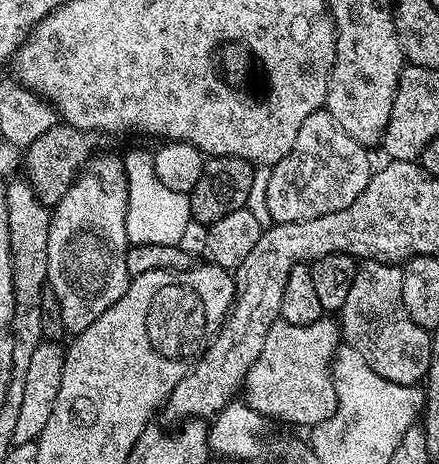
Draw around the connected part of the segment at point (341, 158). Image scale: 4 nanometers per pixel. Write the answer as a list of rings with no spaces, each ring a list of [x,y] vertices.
[[[326,110],[309,114],[301,130],[297,130],[297,142],[293,150],[271,168],[267,201],[272,210],[291,208],[289,218],[301,222],[309,218],[321,218],[333,214],[333,210],[345,210],[365,190],[371,180],[373,163],[367,157],[368,149],[357,143]]]

